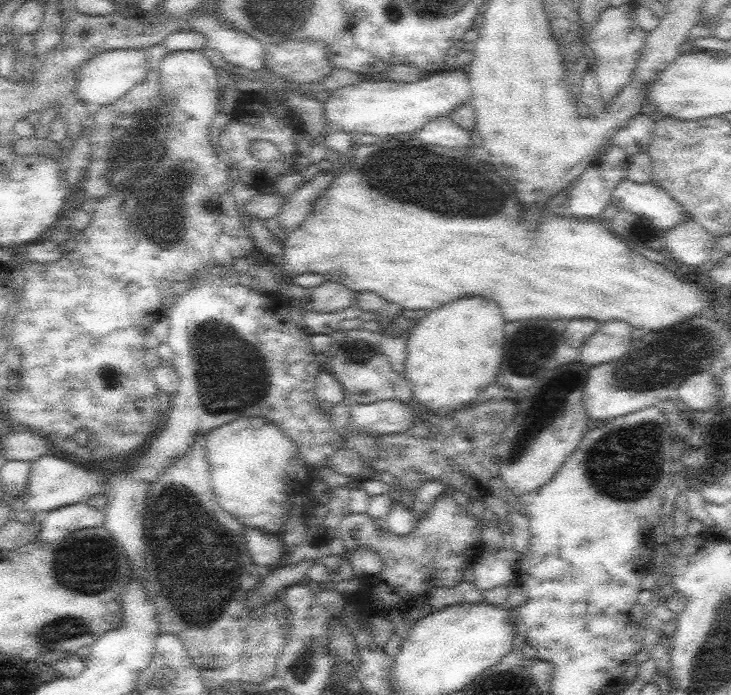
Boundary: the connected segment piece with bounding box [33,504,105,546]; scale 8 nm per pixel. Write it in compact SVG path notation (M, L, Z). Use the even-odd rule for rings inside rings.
M69 504L67 508L55 508L41 520L41 528L33 544L53 546L71 532L103 526L103 522L105 522L105 512L99 512L89 504Z

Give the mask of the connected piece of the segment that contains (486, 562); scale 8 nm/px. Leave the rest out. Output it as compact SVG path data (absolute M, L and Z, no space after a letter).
M503 548L497 554L481 550L469 564L473 570L473 586L481 594L497 586L515 588L519 558L521 556L513 548Z

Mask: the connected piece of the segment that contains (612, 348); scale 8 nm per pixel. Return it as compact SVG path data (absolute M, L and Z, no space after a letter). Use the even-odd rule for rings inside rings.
M605 322L579 348L579 364L585 364L589 368L595 364L607 364L611 360L617 360L627 354L635 336L637 332L631 332L625 322Z

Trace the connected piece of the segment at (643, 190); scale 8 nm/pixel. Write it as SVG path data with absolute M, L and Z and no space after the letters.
M627 178L613 188L609 206L615 206L617 212L645 216L663 230L671 230L689 220L689 216L681 212L681 208L667 192L663 192L663 188L655 184L637 184Z

